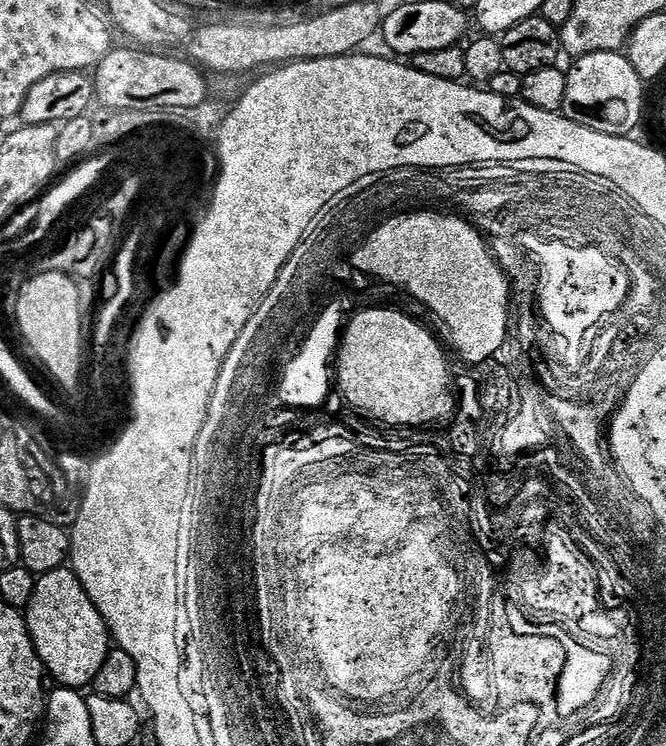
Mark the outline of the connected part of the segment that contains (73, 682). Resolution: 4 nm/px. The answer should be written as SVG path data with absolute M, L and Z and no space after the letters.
M71 567L45 572L37 579L34 598L26 609L26 619L28 632L47 675L53 676L57 685L87 689L108 657L110 629Z

